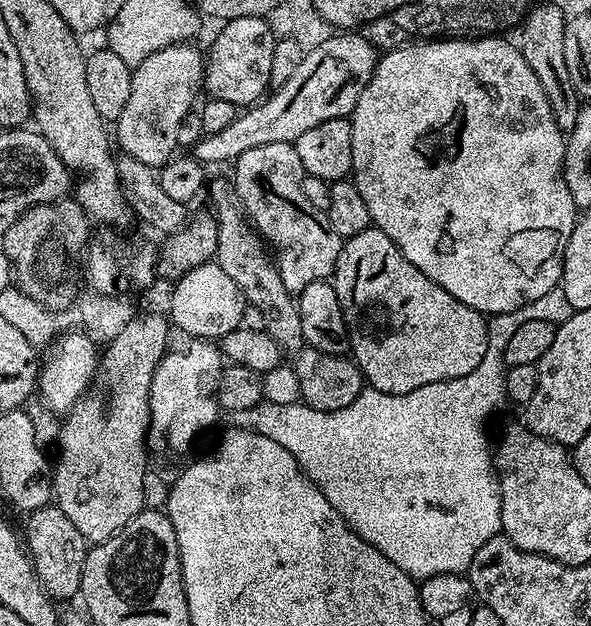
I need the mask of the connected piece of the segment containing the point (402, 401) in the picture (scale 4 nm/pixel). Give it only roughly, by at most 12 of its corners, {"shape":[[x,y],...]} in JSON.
{"shape":[[557,287],[488,316],[486,358],[401,396],[231,427],[286,446],[407,576],[467,573],[502,532],[488,419],[506,342]]}

